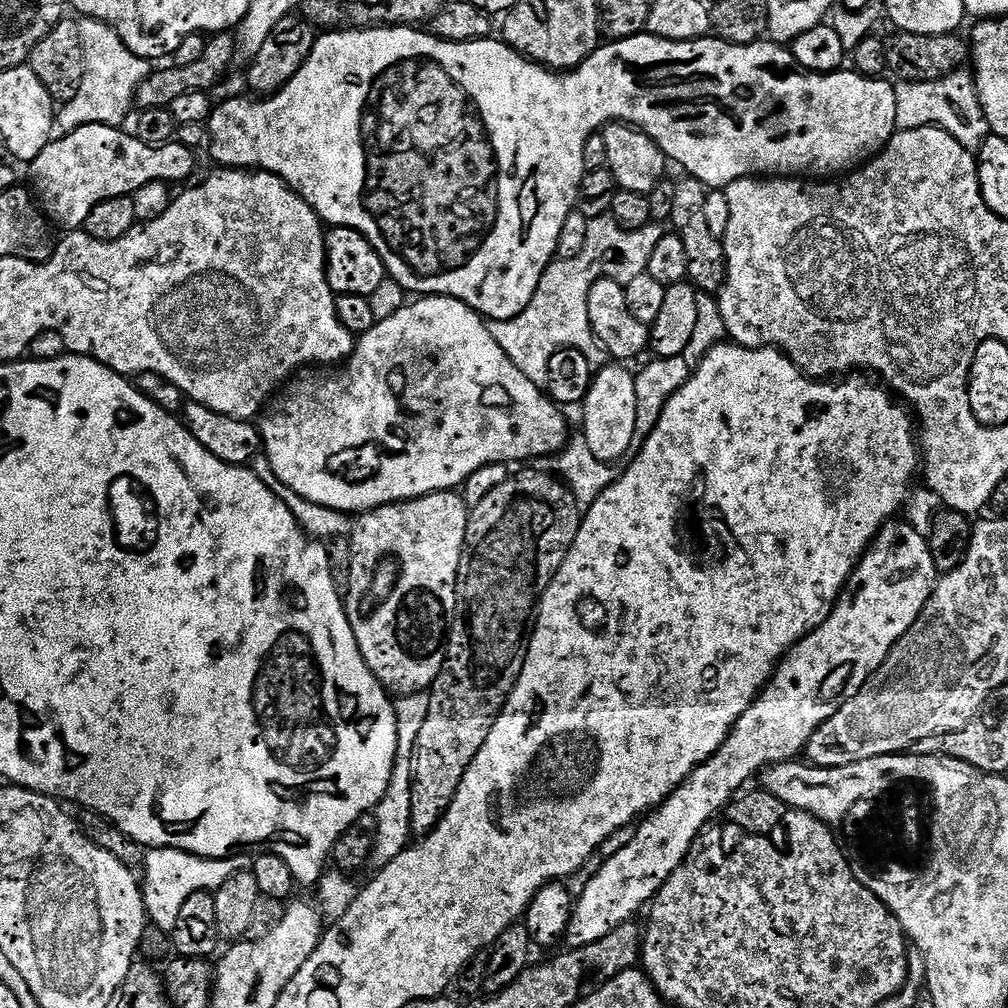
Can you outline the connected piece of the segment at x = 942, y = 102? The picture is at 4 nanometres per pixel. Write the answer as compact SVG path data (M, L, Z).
M961 70L943 76L941 80L923 80L914 82L905 80L895 85L898 114L896 115L897 129L905 128L941 128L949 132L963 148L978 150L984 145L984 139L990 134L988 119L984 117L984 107L980 105L980 96L976 92L976 82L967 71Z

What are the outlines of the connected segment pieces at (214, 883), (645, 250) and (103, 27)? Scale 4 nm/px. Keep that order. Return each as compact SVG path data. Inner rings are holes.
M154 848L145 855L144 858L144 874L142 877L142 891L144 893L144 910L147 919L151 921L155 927L160 928L164 933L170 934L174 930L174 926L178 922L178 918L174 918L174 908L176 913L182 914L182 906L186 906L186 898L190 898L195 892L207 892L220 888L235 872L247 872L250 868L250 860L247 855L236 854L226 860L205 860L202 856L191 856L188 852L182 850L174 850L173 848ZM162 856L178 856L188 870L184 870L184 878L182 882L178 880L176 886L160 886L164 884L164 880L154 878L156 874L156 866L154 864L164 864L160 858Z
M610 214L589 220L582 254L569 260L553 260L544 272L542 282L538 282L538 290L526 310L509 320L493 320L487 325L494 342L502 346L510 362L514 362L530 382L541 386L547 385L550 358L554 358L559 348L581 349L593 369L605 367L610 357L600 347L590 326L590 290L599 280L617 280L622 285L634 282L638 274L648 270L650 254L654 254L654 246L658 246L665 234L659 223L627 232Z
M88 17L79 21L82 35L83 61L86 70L78 94L67 101L58 112L58 126L69 132L84 125L104 124L112 128L123 127L126 118L133 111L135 92L153 71L153 63L134 55L121 36L108 24Z

